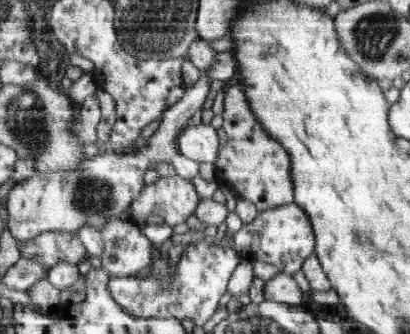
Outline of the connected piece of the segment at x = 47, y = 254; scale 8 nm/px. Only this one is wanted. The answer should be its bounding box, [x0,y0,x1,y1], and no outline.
[19,232,89,271]

